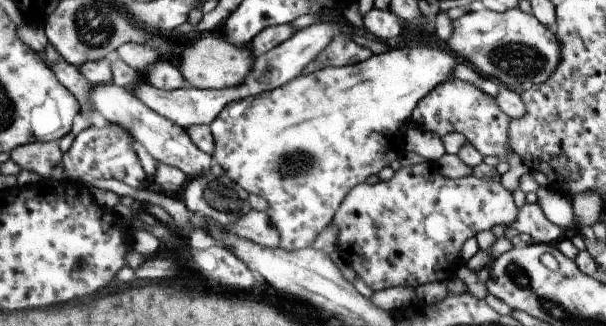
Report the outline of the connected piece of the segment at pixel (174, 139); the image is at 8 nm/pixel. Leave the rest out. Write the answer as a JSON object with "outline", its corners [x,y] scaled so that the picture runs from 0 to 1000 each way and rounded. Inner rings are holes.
{"outline":[[[165,258],[150,270],[147,319],[177,374],[193,380],[203,399],[210,399],[226,436],[233,436],[233,445],[239,451],[239,460],[256,491],[279,512],[295,515],[312,552],[335,540],[351,506],[350,479],[328,460],[315,436],[315,423],[309,417],[300,387],[290,383],[277,362],[259,350],[259,344],[239,325],[218,279],[196,270],[196,264],[188,258]]]}

